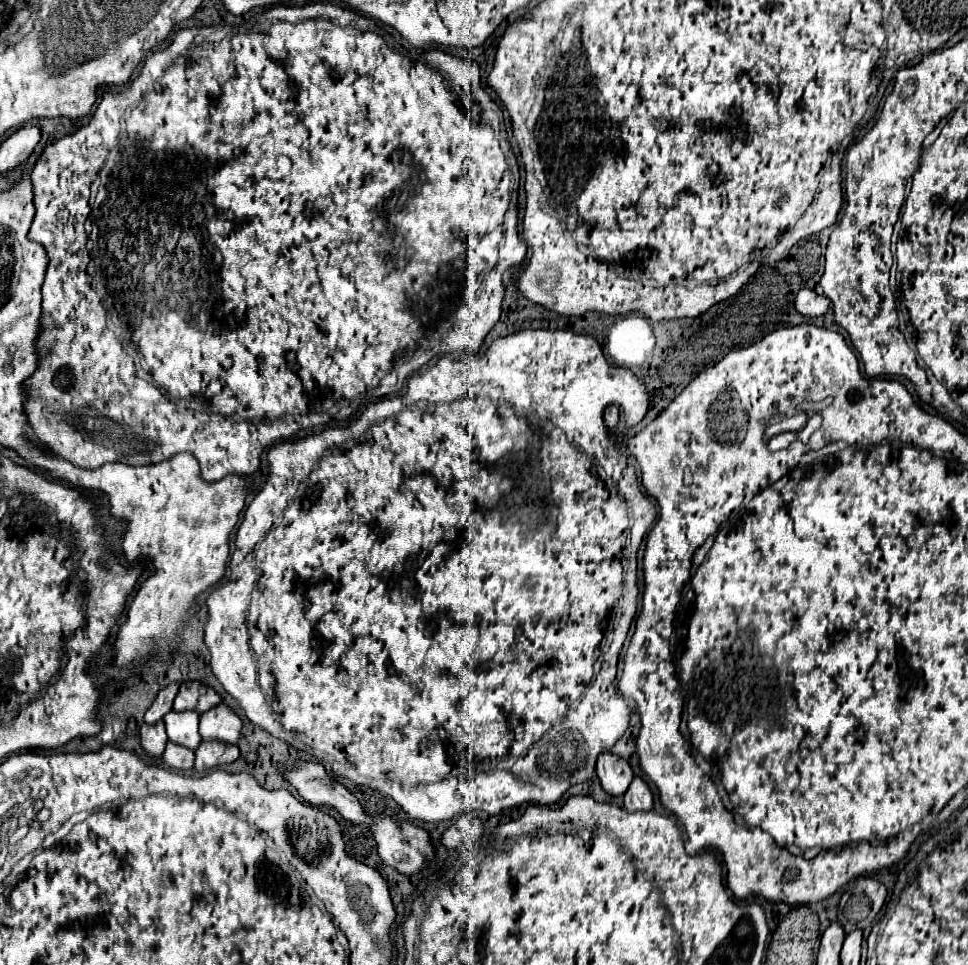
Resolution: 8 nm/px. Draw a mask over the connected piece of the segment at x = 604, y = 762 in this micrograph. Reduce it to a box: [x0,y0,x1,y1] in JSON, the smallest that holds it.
[597,752,633,796]

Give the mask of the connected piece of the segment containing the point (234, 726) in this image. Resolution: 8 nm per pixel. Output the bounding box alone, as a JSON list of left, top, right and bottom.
[199,702,241,744]

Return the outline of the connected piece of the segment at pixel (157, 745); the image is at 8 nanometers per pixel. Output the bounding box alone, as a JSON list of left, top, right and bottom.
[141,720,167,756]

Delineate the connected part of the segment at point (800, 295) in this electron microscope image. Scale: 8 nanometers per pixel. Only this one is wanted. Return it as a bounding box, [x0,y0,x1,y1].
[795,288,829,316]

